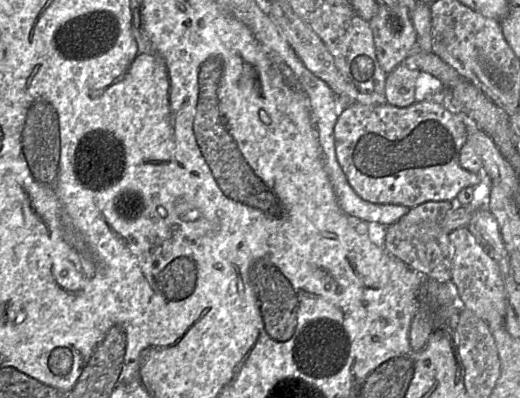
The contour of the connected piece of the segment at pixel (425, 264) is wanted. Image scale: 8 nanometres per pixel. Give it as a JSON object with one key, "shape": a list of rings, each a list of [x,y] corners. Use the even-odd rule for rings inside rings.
{"shape":[[[428,201],[411,208],[408,214],[387,226],[384,240],[385,250],[403,261],[409,268],[422,273],[430,279],[438,282],[451,281],[453,245],[449,239],[449,234],[442,227],[442,221],[449,210],[452,209],[453,204],[455,204],[455,202]]]}

